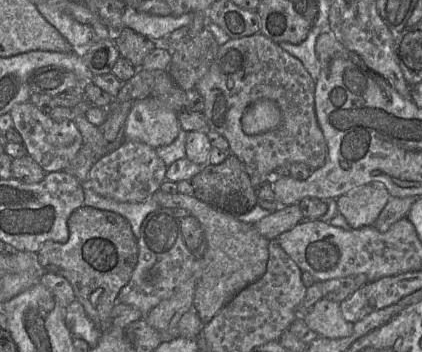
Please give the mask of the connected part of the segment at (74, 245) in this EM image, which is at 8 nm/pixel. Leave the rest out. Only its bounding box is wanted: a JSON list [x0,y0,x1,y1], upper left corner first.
[37,204,138,333]

